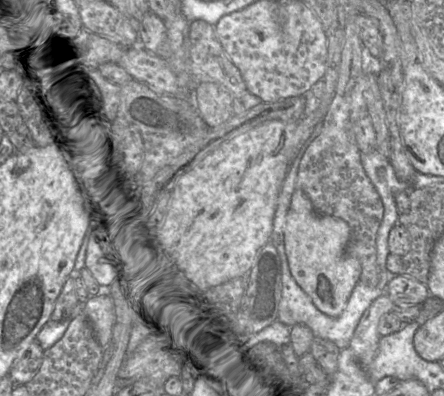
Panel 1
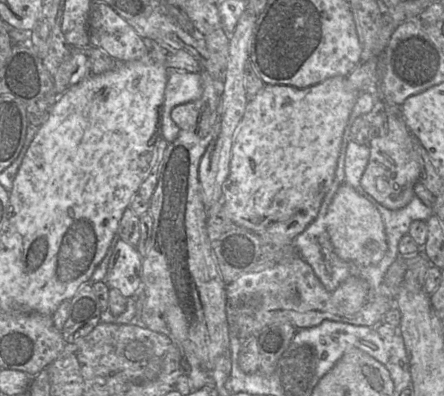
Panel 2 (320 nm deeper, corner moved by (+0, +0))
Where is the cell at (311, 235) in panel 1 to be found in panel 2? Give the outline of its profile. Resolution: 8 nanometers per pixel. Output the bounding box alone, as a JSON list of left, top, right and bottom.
[325,183,387,266]

